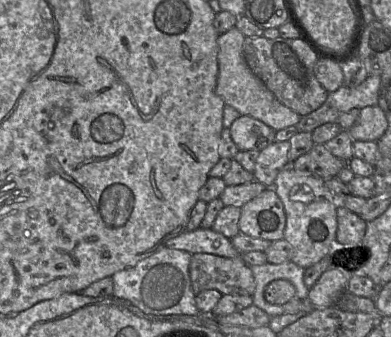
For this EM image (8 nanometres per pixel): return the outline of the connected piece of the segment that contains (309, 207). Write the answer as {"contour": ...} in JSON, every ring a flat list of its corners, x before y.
{"contour":[[284,168,277,175,274,186,268,187,274,188,285,209,284,239,292,246,290,261,304,269,328,255,331,255,332,261,332,250,337,245,338,200,324,186,324,181,315,175,301,175,292,168]]}

